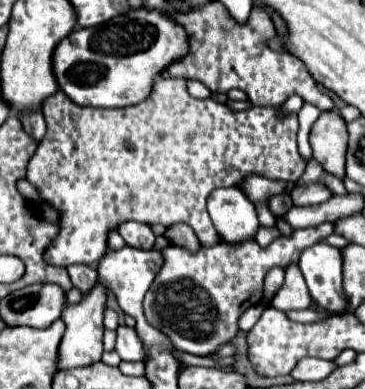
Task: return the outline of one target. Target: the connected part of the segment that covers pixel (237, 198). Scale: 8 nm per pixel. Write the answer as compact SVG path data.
M215 189L207 199L207 211L219 235L229 243L253 239L259 221L253 203L241 189Z

